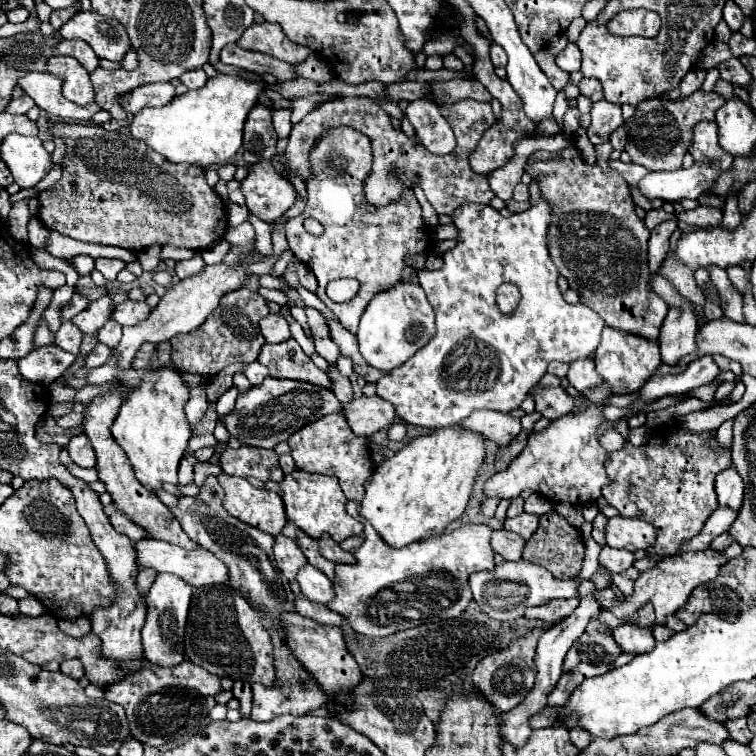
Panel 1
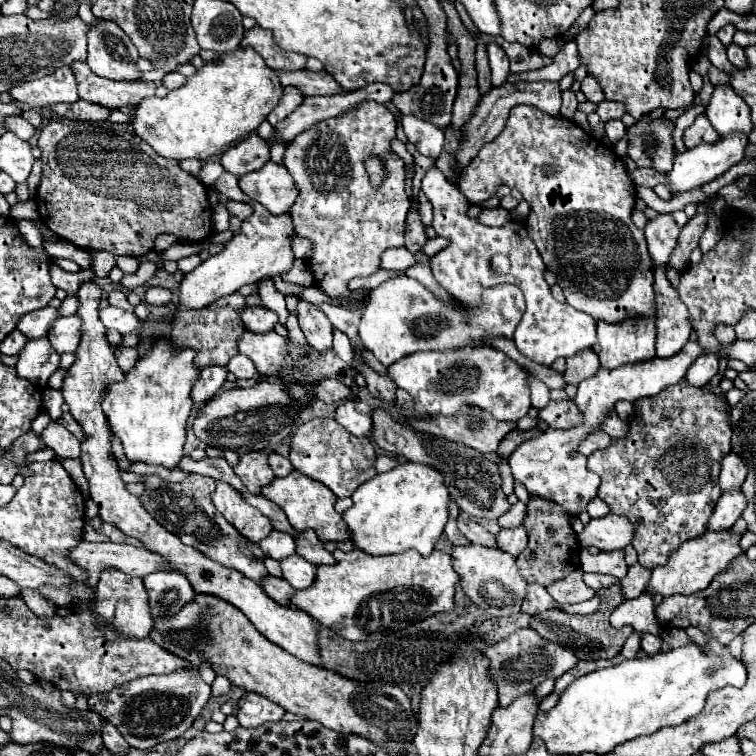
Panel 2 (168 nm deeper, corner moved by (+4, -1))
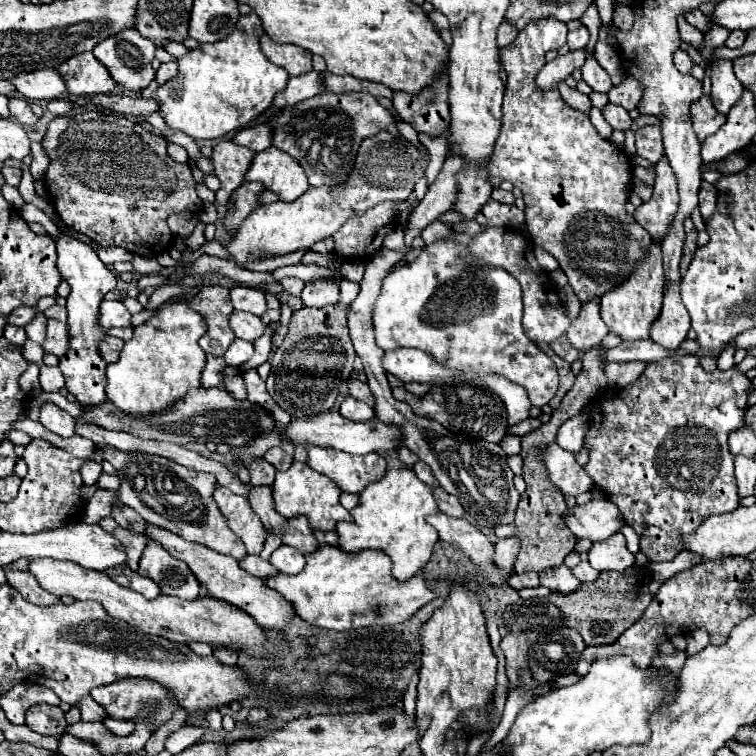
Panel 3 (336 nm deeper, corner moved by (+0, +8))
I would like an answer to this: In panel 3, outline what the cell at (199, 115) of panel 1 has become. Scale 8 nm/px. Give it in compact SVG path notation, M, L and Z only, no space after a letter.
M250 12L238 18L234 30L224 40L214 42L214 44L198 44L194 50L178 58L176 64L182 66L178 74L156 90L156 98L160 102L160 114L166 120L166 124L172 130L182 130L194 140L212 140L212 138L220 138L220 136L226 136L228 132L248 126L254 118L258 118L264 110L268 110L272 106L276 92L286 88L290 76L286 74L286 70L274 66L262 54L260 44L258 44L262 34L264 30L262 30L260 18L254 12Z

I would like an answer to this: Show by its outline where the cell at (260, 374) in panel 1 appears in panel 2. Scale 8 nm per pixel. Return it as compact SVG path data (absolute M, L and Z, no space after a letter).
M236 355L234 359L230 359L228 371L234 373L236 379L252 379L252 377L258 377L258 371L256 371L254 363L250 359L246 359L246 355Z

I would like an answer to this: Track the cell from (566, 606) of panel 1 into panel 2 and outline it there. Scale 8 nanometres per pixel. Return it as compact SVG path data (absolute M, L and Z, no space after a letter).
M528 585L528 595L522 603L522 613L526 615L538 615L546 609L554 609L558 603L550 597L550 593L544 587L538 585Z

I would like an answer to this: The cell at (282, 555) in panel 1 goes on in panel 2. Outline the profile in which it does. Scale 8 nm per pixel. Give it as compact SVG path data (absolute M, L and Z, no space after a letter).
M272 531L266 539L260 541L260 547L268 557L272 557L276 561L282 561L282 559L296 553L296 545L294 545L292 535L280 533L280 531Z

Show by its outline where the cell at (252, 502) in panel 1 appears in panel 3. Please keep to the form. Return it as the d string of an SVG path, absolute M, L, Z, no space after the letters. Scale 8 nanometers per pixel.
M218 486L214 492L214 500L228 522L228 528L244 542L248 554L260 554L264 546L264 526L260 518L250 510L250 504L244 496L232 494L228 488Z

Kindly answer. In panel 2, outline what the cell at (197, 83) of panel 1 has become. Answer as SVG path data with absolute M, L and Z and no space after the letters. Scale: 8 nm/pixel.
M172 71L172 73L168 73L168 75L162 79L162 83L164 83L168 89L178 89L178 87L182 87L182 85L186 83L186 77L184 77L182 73L178 73L178 71Z

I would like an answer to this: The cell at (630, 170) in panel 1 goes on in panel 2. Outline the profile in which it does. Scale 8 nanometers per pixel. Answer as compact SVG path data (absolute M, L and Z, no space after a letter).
M634 169L632 171L632 181L636 185L644 185L644 187L656 187L656 185L666 185L666 175L658 173L654 169Z

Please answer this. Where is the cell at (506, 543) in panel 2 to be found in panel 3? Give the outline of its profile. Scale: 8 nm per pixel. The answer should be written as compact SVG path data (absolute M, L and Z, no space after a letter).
M506 538L506 540L498 540L494 546L496 554L494 554L494 564L498 568L504 570L512 570L514 562L516 562L516 554L520 550L518 546L518 538Z

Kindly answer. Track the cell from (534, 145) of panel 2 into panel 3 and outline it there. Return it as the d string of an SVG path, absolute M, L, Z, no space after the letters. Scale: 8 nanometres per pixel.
M552 16L542 18L530 22L526 30L520 30L518 38L510 46L500 50L500 62L508 74L508 80L502 102L502 132L488 160L488 172L494 188L502 180L508 180L522 190L522 198L526 202L526 226L534 242L558 260L580 302L588 302L590 298L602 296L624 282L630 270L634 270L636 262L646 254L644 250L650 248L652 238L624 210L632 188L632 164L628 154L610 140L600 138L596 128L590 124L588 114L570 108L562 100L558 88L540 90L536 84L536 74L546 64L544 54L548 50L558 50L560 44L566 44L566 32L568 28L564 22L558 22Z

